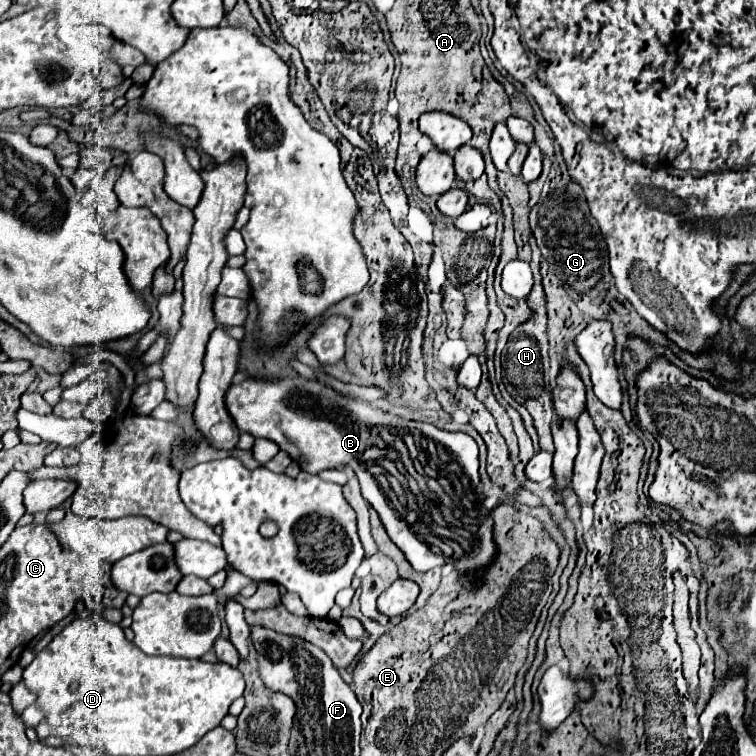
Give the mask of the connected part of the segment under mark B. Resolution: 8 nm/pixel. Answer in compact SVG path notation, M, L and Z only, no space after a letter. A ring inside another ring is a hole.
M296 377L296 379L280 379L280 381L264 381L264 379L244 379L242 383L238 385L232 385L228 389L228 395L226 395L226 407L228 407L228 413L232 415L232 419L236 421L238 429L242 433L250 433L254 437L264 437L264 439L272 439L274 443L278 443L278 447L286 453L290 453L290 457L294 461L300 463L300 467L312 475L316 475L318 471L322 469L330 469L330 467L344 467L344 465L350 465L360 481L360 487L362 487L362 495L364 499L378 511L384 527L388 529L388 535L390 539L404 551L406 559L410 561L410 565L416 569L416 571L430 571L438 565L444 565L444 563L454 563L456 569L460 569L462 573L470 571L470 569L484 569L488 567L488 563L492 561L494 553L496 553L496 547L492 543L492 517L488 513L488 509L484 507L482 503L482 497L480 497L480 477L478 477L478 445L476 441L466 435L466 433L448 433L448 431L442 431L438 429L436 425L430 425L430 423L418 423L418 421L408 421L408 419L402 419L402 417L396 417L396 415L388 415L380 409L374 409L370 407L368 403L362 403L362 401L352 401L352 399L346 399L342 397L340 393L336 393L334 389L330 389L328 385L320 383L320 381L306 381L302 377Z

